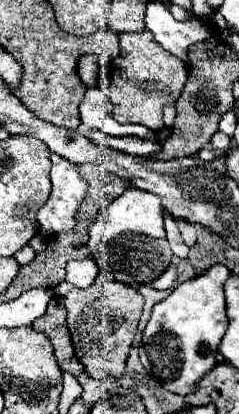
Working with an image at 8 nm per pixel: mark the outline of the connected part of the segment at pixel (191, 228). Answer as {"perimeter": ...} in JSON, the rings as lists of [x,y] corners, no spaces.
{"perimeter":[[[177,221],[179,229],[181,229],[181,237],[185,241],[187,247],[193,247],[195,245],[195,239],[197,239],[197,233],[195,233],[195,225],[187,223],[187,221]]]}

